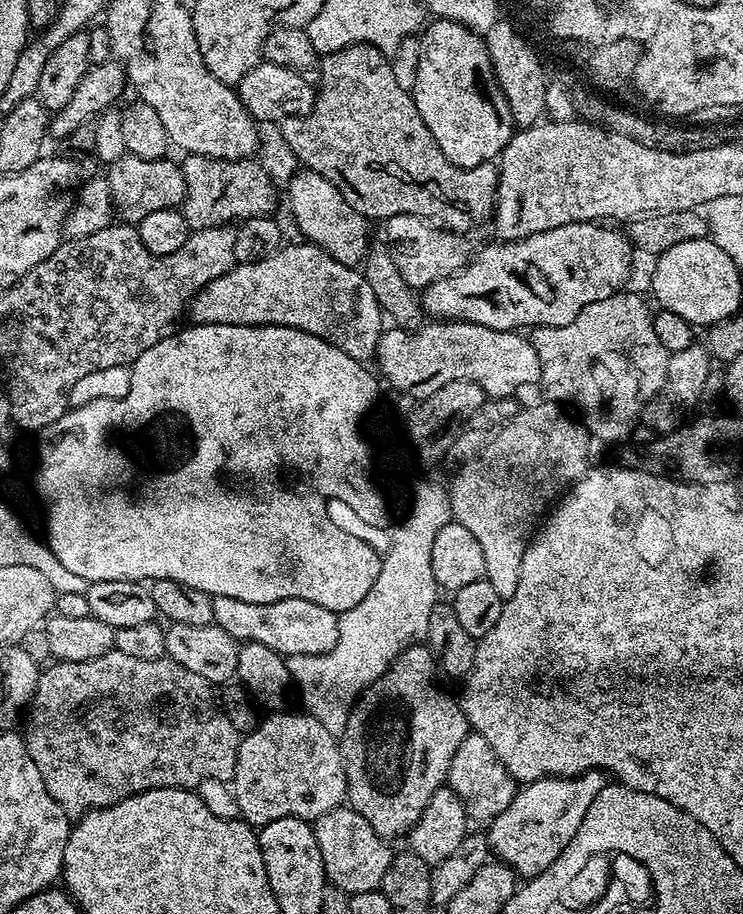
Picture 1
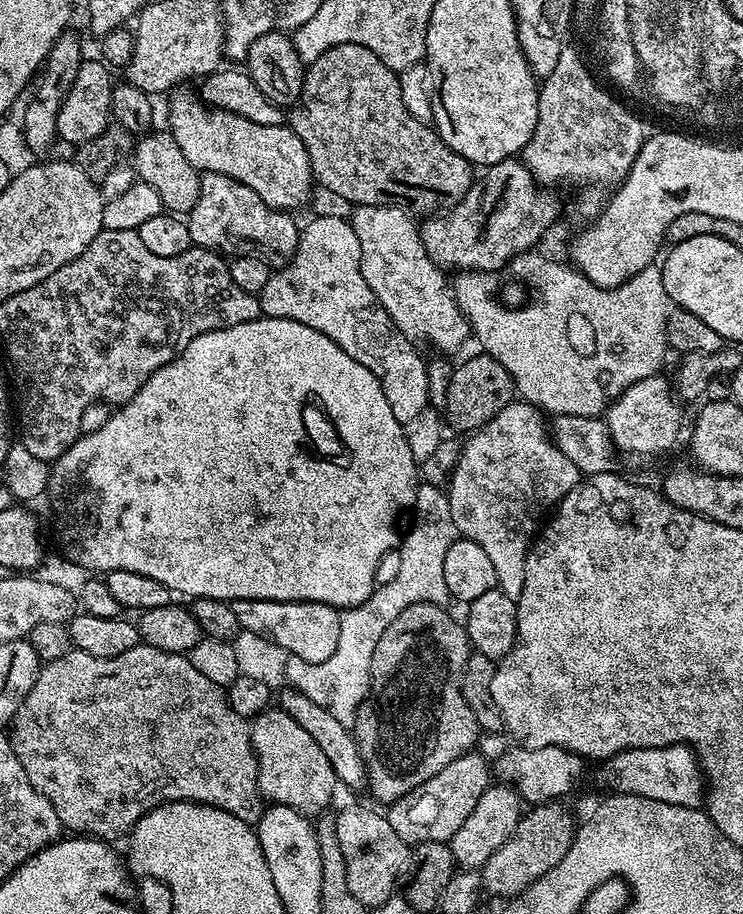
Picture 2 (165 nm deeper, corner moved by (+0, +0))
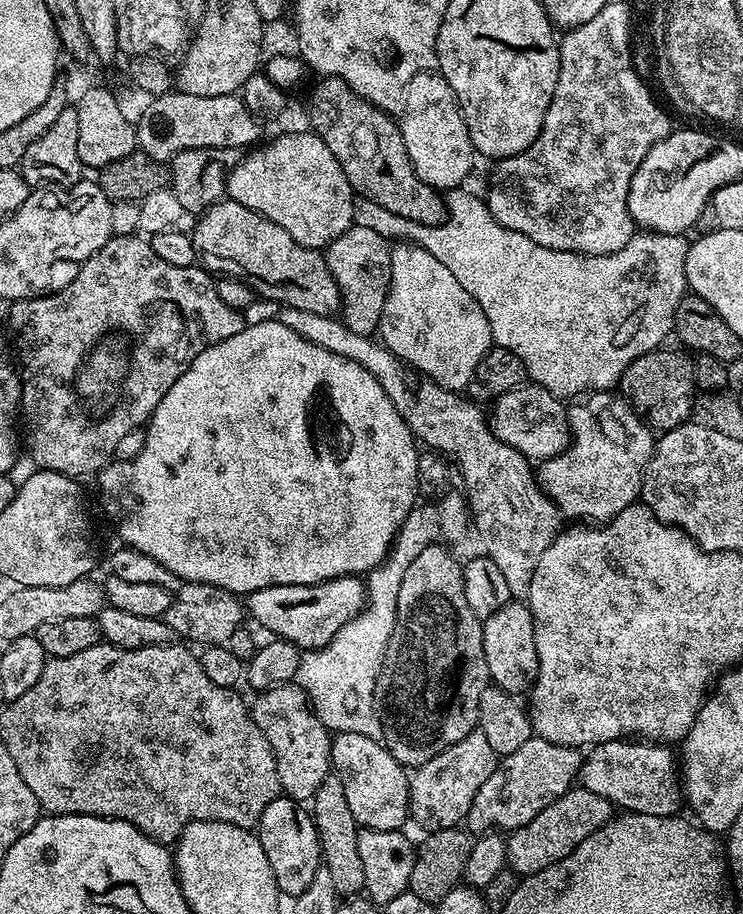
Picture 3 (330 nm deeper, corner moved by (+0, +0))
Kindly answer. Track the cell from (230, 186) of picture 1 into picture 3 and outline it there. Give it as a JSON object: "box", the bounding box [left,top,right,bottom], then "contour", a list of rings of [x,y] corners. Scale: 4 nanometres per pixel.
{"box":[190,198,341,316],"contour":[[[222,198],[199,213],[190,235],[205,269],[240,276],[257,297],[274,300],[280,306],[310,310],[310,314],[336,316],[341,311],[340,287],[330,274],[327,259],[317,249],[294,242],[294,238],[290,238],[282,226],[270,222],[270,218]]]}

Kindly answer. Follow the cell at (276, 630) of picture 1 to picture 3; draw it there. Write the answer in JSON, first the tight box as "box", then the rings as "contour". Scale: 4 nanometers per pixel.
{"box":[246,576,366,650],"contour":[[[339,576],[333,580],[327,580],[321,584],[287,584],[286,586],[266,586],[262,590],[254,590],[247,593],[246,612],[252,616],[268,632],[273,632],[273,637],[281,641],[296,645],[301,650],[324,648],[332,641],[334,634],[350,622],[364,609],[366,599],[366,584],[360,576]]]}

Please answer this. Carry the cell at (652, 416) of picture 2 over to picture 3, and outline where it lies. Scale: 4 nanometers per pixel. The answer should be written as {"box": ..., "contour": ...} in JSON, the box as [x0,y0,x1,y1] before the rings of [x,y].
{"box":[535,390,654,522],"contour":[[[593,390],[581,395],[573,404],[576,405],[571,405],[571,407],[568,408],[568,425],[572,427],[572,440],[568,443],[568,449],[565,450],[561,456],[554,456],[549,460],[539,461],[538,467],[535,469],[536,479],[540,482],[540,489],[556,503],[556,509],[560,511],[561,517],[568,519],[569,516],[569,518],[572,519],[569,521],[572,522],[607,522],[613,520],[619,512],[626,510],[629,506],[640,500],[640,487],[644,481],[644,468],[650,462],[654,451],[654,432],[653,429],[649,428],[648,425],[640,419],[640,416],[633,410],[632,405],[615,391]]]}

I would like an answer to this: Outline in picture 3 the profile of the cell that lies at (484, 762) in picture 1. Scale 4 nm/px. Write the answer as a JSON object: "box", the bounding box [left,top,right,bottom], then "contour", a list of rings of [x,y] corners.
{"box":[579,738,685,816],"contour":[[[639,738],[611,740],[591,745],[583,757],[579,787],[598,794],[617,809],[638,814],[674,816],[685,803],[678,771],[678,756],[667,743],[649,742]]]}

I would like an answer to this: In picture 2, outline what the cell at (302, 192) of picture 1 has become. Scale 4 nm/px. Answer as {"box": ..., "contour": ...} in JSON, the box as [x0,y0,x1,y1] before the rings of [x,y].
{"box":[350,204,470,354],"contour":[[[362,204],[353,207],[350,223],[354,234],[358,234],[358,246],[362,246],[362,278],[366,278],[366,286],[370,286],[375,303],[386,310],[395,331],[405,341],[425,340],[426,343],[433,344],[440,354],[456,352],[470,340],[468,319],[460,313],[449,281],[444,281],[445,273],[426,254],[417,221],[412,221],[402,209],[403,207],[395,204]]]}

